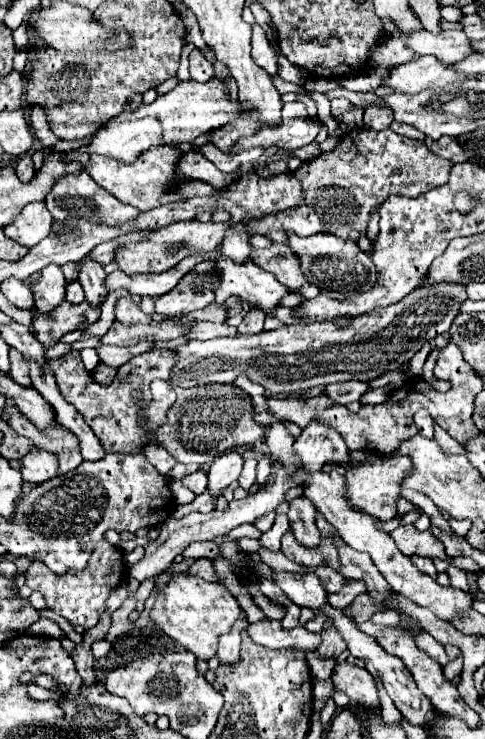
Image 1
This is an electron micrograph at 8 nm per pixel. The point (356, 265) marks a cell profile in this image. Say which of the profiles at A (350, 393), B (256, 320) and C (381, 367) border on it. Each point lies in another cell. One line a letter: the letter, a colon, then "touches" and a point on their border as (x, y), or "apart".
A: apart
B: apart
C: apart

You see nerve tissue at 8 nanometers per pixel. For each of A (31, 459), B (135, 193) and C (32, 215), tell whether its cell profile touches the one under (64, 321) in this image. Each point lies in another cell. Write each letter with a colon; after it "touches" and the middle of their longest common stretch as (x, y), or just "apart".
A: apart
B: apart
C: apart

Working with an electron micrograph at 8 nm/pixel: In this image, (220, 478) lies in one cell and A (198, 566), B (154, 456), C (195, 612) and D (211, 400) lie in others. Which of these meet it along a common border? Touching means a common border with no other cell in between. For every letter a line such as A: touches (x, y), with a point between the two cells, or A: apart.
A: apart
B: apart
C: apart
D: touches (223, 452)

